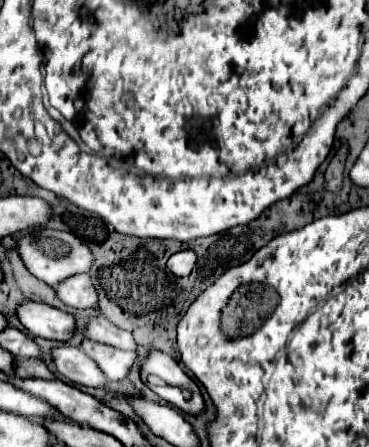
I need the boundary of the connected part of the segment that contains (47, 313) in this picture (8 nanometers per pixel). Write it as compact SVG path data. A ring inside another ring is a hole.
M22 302L16 308L16 316L32 336L66 342L74 332L72 314L66 314L42 302Z

